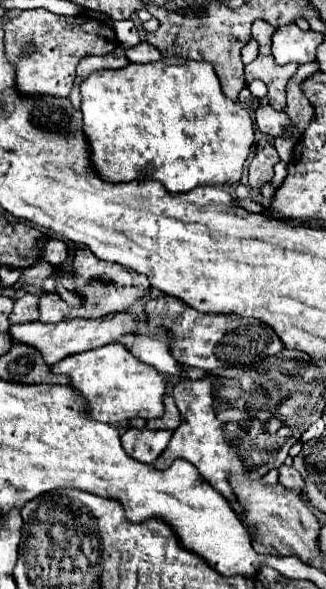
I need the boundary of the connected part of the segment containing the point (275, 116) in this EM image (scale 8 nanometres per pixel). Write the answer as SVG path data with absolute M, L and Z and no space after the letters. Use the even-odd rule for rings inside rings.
M260 106L256 110L256 126L260 132L270 136L286 136L290 130L288 116L284 112L276 112L270 106Z

